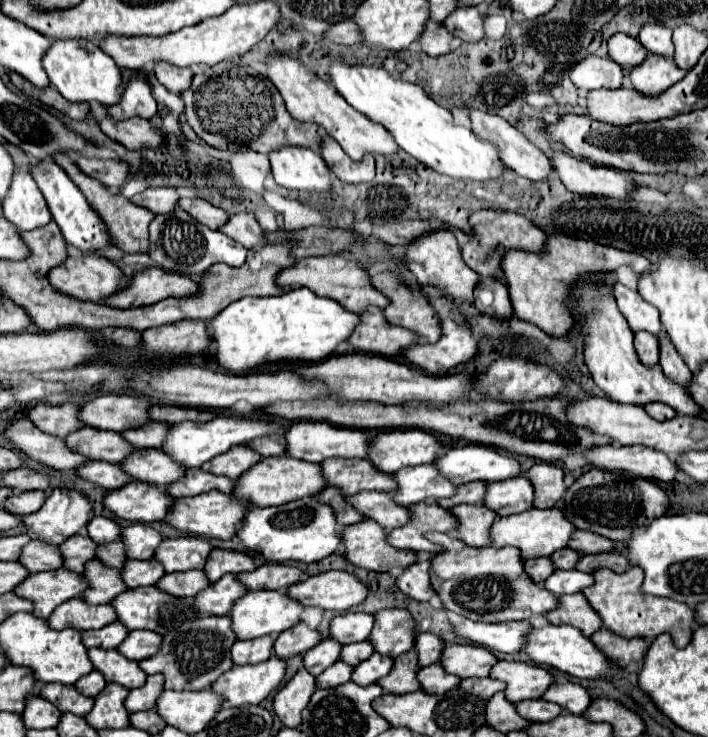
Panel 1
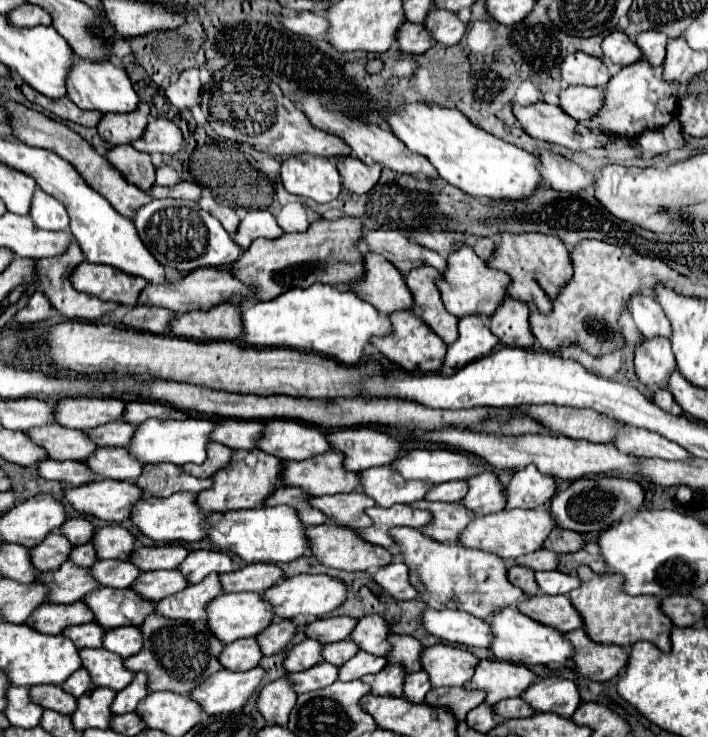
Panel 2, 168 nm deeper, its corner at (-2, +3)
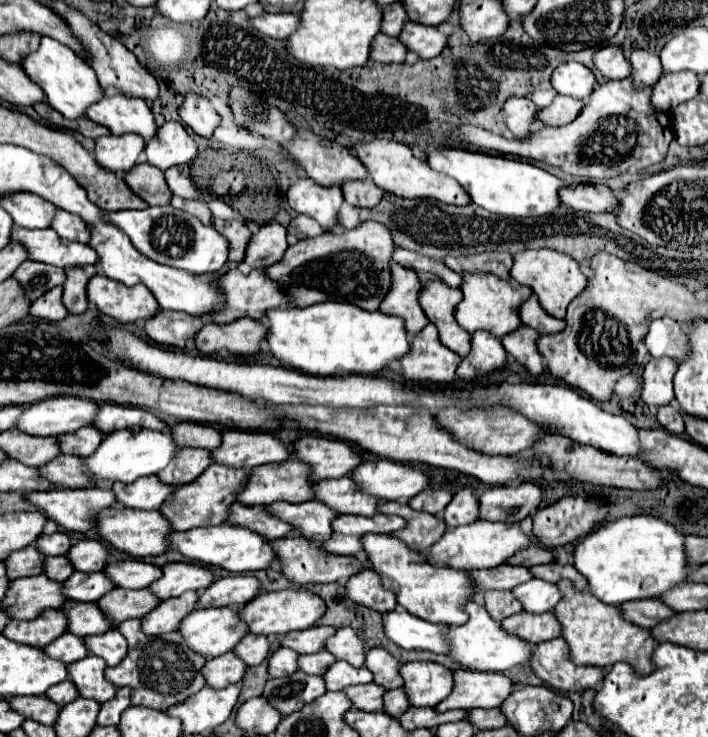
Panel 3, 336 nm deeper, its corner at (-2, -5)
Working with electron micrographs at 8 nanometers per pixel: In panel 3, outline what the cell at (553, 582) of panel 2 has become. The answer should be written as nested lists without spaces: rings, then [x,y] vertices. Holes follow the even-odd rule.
[[[531,579],[523,585],[517,585],[515,589],[511,589],[511,593],[515,593],[515,599],[523,605],[523,611],[527,613],[553,611],[561,597],[559,589],[553,583],[541,579]]]

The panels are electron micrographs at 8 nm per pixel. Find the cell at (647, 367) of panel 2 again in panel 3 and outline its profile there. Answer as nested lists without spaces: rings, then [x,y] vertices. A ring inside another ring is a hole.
[[[669,357],[651,359],[643,371],[641,397],[649,407],[663,407],[673,401],[673,377],[677,363]]]

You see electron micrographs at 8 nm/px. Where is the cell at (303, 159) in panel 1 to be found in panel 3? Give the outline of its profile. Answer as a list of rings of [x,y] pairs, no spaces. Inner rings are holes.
[[[299,179],[289,187],[287,201],[293,211],[315,219],[323,231],[331,231],[337,225],[343,193],[337,185],[321,187],[311,179]]]

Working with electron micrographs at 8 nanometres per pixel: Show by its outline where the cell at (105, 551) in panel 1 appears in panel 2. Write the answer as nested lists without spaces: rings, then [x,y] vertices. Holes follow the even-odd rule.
[[[85,543],[85,545],[73,547],[73,551],[71,551],[71,561],[77,563],[77,565],[81,565],[81,567],[95,565],[95,563],[99,561],[95,545],[93,545],[93,543]]]

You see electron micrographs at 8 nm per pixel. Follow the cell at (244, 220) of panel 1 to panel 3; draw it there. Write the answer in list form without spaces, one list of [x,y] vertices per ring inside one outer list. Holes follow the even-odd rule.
[[[279,223],[261,225],[261,229],[251,237],[245,263],[249,263],[251,267],[275,265],[289,247],[285,237],[287,237],[287,231],[283,225]]]

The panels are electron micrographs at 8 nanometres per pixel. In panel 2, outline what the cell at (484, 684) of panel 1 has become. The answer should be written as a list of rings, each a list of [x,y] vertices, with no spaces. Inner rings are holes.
[[[461,685],[461,687],[439,687],[439,689],[431,689],[431,693],[427,693],[425,697],[425,703],[427,705],[445,705],[449,707],[455,717],[459,721],[465,719],[465,715],[481,705],[485,701],[485,695],[481,689],[467,689],[467,685]]]

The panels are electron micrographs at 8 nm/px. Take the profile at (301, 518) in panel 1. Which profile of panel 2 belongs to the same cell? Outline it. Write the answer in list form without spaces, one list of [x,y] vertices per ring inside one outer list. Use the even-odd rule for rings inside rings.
[[[289,505],[239,509],[231,513],[211,513],[207,537],[219,549],[239,555],[247,563],[287,563],[295,561],[311,551],[311,543],[305,535],[307,525],[299,519],[299,513]]]

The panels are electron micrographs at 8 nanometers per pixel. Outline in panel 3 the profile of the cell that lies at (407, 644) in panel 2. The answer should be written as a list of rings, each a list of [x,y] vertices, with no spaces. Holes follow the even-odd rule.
[[[369,649],[365,657],[365,667],[373,673],[373,683],[383,685],[385,689],[397,689],[403,685],[403,679],[399,675],[401,663],[391,657],[389,651],[385,649]]]

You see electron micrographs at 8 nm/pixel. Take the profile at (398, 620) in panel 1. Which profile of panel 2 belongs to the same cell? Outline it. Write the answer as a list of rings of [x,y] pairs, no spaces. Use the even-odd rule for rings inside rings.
[[[361,617],[357,627],[351,633],[351,639],[359,645],[359,649],[385,657],[391,651],[391,643],[387,641],[387,635],[391,635],[391,629],[387,629],[387,623],[383,617]]]

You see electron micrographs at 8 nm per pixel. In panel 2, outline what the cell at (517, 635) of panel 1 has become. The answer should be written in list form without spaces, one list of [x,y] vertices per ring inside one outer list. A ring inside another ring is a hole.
[[[425,609],[421,617],[425,629],[451,643],[451,645],[467,645],[467,647],[489,647],[495,635],[491,633],[491,625],[487,625],[483,619],[471,617],[467,613],[459,611],[435,611]]]

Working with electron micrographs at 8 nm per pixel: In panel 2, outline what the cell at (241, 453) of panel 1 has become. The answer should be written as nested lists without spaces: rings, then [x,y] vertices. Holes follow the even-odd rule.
[[[211,443],[207,447],[207,461],[203,465],[193,465],[193,463],[187,463],[183,465],[183,471],[193,475],[193,477],[213,477],[219,469],[225,469],[229,465],[233,457],[233,449],[221,445],[221,443]]]

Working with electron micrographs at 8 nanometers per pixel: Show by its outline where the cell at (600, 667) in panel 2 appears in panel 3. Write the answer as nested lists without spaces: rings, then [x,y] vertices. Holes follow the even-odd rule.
[[[557,637],[547,643],[533,645],[533,653],[529,661],[531,671],[561,693],[599,687],[605,677],[605,669],[581,667],[571,663],[569,647],[563,641],[565,641],[563,637]]]

